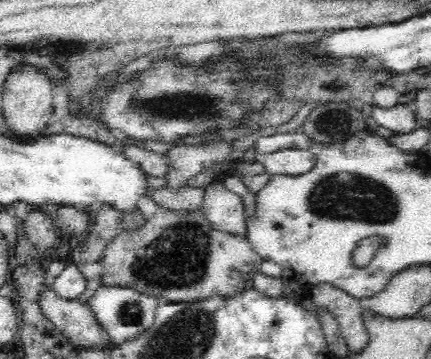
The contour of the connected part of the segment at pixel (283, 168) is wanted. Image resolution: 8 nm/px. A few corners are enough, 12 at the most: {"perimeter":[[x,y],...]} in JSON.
{"perimeter":[[283,149],[261,157],[267,174],[297,176],[315,150]]}

